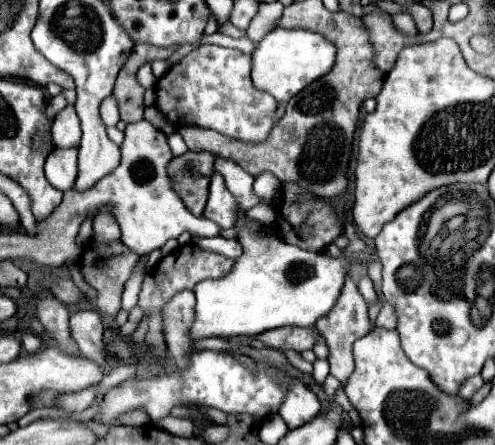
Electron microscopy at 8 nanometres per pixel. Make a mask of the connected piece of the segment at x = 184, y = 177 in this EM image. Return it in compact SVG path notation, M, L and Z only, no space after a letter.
M188 150L184 156L178 156L168 164L168 172L174 180L176 192L182 196L186 208L196 216L202 216L206 206L208 186L214 174L214 160L216 154L212 152Z

